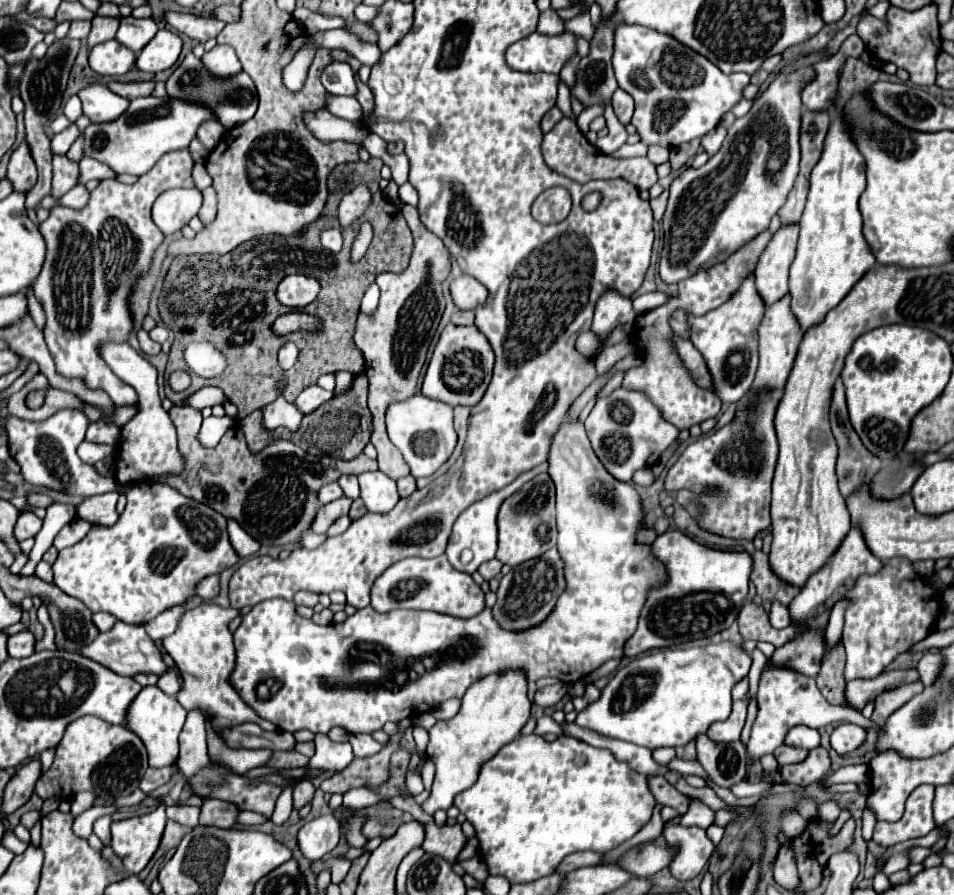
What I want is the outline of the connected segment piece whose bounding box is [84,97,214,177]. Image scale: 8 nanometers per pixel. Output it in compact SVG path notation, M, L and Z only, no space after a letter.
M170 97L134 99L122 117L100 125L90 123L84 129L84 155L108 165L118 175L130 173L140 177L150 171L164 153L188 147L200 123L206 119L214 119L214 115L210 115L202 105L174 101Z

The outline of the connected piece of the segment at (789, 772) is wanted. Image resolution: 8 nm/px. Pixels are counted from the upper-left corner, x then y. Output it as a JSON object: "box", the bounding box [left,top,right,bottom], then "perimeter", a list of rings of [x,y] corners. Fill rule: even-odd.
{"box":[780,747,830,785],"perimeter":[[[816,747],[808,753],[804,761],[784,765],[780,769],[782,769],[782,775],[786,777],[786,783],[810,785],[810,783],[818,783],[826,775],[826,771],[830,769],[830,757],[826,749]]]}

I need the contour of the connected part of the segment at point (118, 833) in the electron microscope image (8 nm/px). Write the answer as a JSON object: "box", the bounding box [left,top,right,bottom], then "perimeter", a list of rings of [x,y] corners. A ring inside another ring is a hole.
{"box":[112,804,166,875],"perimeter":[[[160,804],[148,815],[112,825],[112,849],[124,861],[122,865],[130,875],[138,875],[148,865],[160,845],[166,821],[166,805]]]}

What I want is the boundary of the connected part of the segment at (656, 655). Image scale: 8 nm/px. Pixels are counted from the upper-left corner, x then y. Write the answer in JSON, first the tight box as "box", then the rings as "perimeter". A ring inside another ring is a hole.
{"box":[576,641,752,749],"perimeter":[[[728,641],[718,645],[699,645],[682,643],[653,652],[646,657],[636,657],[628,665],[620,667],[610,683],[602,689],[600,699],[590,703],[584,711],[578,713],[576,725],[594,729],[602,735],[630,741],[648,749],[656,747],[680,747],[692,741],[698,733],[706,733],[708,727],[716,721],[722,721],[730,715],[732,709],[732,687],[742,681],[752,665],[752,657],[738,645]]]}

